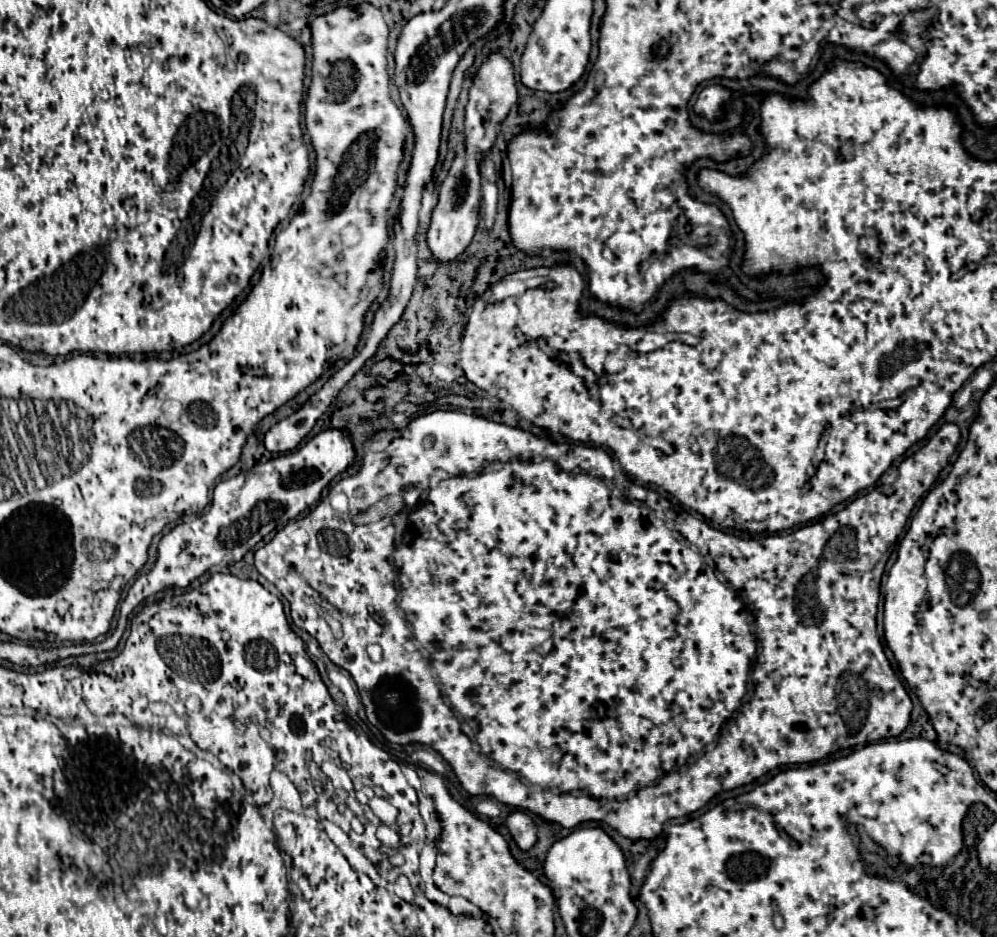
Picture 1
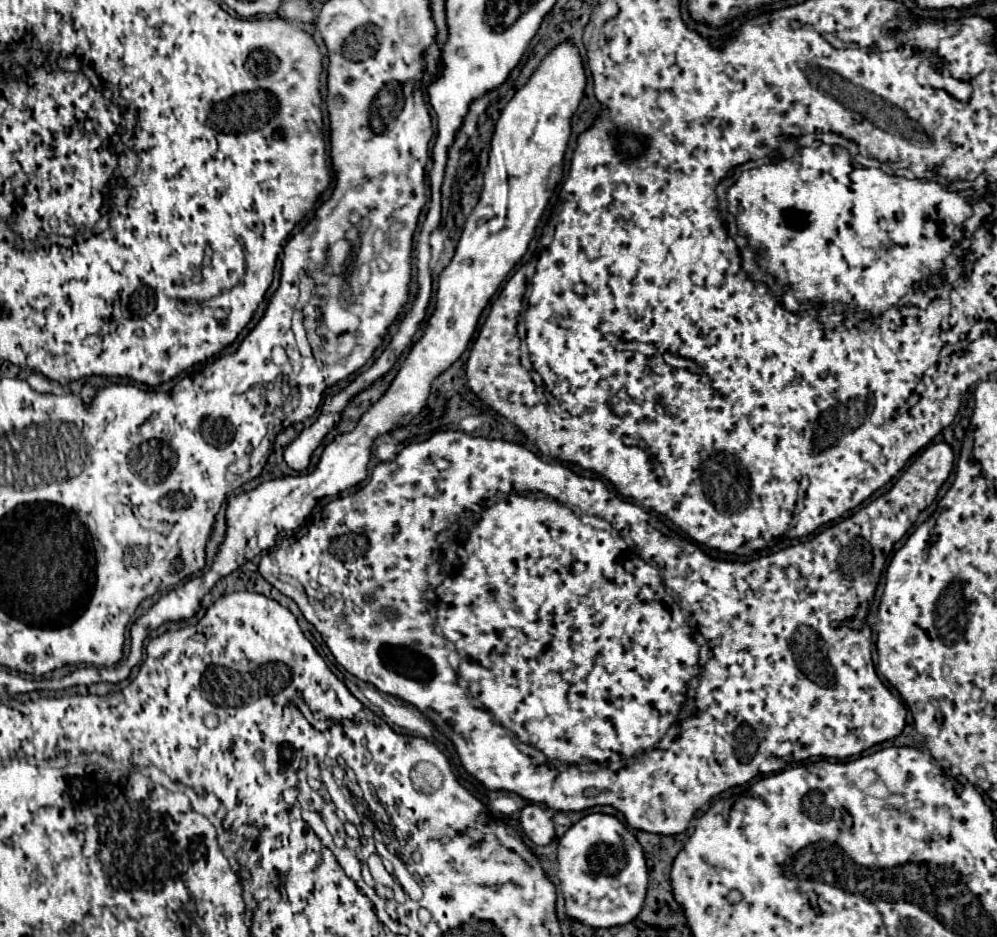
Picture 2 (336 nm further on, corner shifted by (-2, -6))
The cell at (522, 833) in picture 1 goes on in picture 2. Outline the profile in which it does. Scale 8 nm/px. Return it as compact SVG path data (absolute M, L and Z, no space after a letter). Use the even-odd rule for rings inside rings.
M526 804L520 814L520 826L524 834L538 846L546 846L554 838L554 824L544 808L538 804Z

